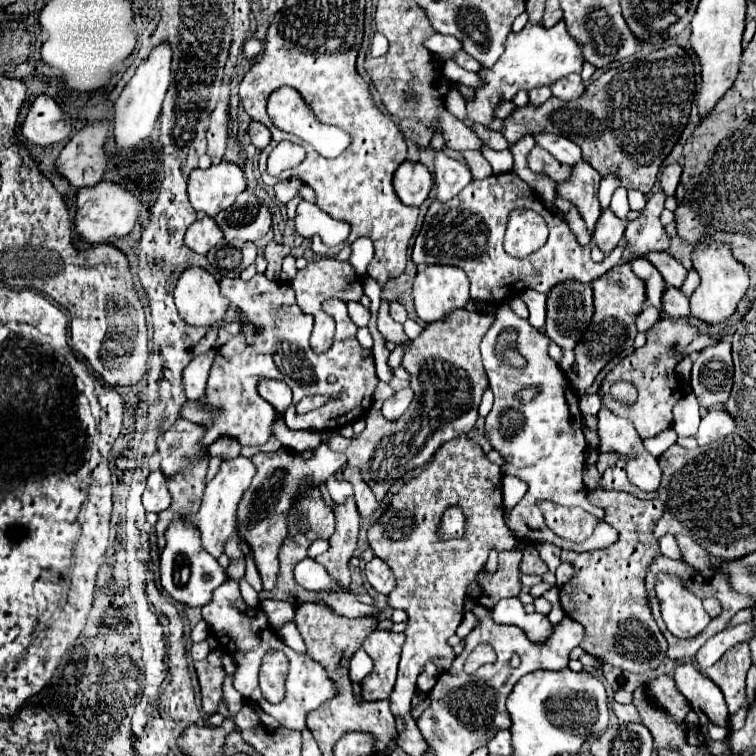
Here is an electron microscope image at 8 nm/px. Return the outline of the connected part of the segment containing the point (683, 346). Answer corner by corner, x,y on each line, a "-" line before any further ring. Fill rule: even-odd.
662,318
658,324
654,324
648,330
646,346
642,346
634,354
626,356
612,372
608,372
608,376
604,378
602,388
600,388
602,406
606,406
614,416
632,420
636,426
636,432
642,438
652,438
652,436
660,434
662,430
672,426
672,408
684,396
680,376
676,372
676,364
684,356
690,356
692,352
700,352
706,346
714,346
720,340
722,340
722,336
716,336
716,334
700,334
698,328
692,326
690,322
684,322
684,318
678,318
678,320
-
620,380
632,382
638,388
638,402
632,408
626,408
624,404
616,402
608,392
608,388

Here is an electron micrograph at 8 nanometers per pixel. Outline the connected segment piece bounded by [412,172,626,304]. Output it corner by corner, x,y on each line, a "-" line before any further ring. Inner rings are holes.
514,172
508,174
492,174
484,180
472,180
458,196
448,202
434,200
428,208
424,224
414,242
412,260
416,264
440,264
440,266
458,266
470,278
470,296
472,300
480,300
486,304
502,304
508,298
522,294
522,290
538,290
548,294
548,290
568,278
576,278
580,282
592,282
614,268
626,246
622,242
606,254
602,262
592,262
590,248
580,246
570,232
568,224
548,212
532,194
532,188
522,182
-
516,208
534,208
538,210
548,224
550,236
546,244
526,258
512,258
502,248
502,238
506,230
508,214

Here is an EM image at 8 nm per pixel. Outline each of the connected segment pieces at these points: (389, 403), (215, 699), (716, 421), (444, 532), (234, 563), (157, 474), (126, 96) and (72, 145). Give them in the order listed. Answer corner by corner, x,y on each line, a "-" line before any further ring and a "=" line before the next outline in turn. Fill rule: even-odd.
404,388
404,390
400,390
400,392
396,392
392,398
388,398
386,402
384,402
384,406
382,406
382,414
386,416
386,418
398,418
398,414
402,414
402,412
406,412
406,406
410,406
410,402
412,402
412,390
410,388
=
222,650
210,652
206,660
194,662
198,682
202,688
202,708
210,716
218,710
218,704
222,700
222,682
224,682
224,666
222,666
=
724,410
708,412
700,422
700,428
696,432
696,440
700,446
706,446
710,442
716,442
716,440
732,434
732,432
736,432
736,424
728,412
724,412
=
450,506
446,512
444,512
444,518
442,518
442,526
440,526
440,536
444,540
450,540
450,538
460,538
464,534
464,514
458,506
=
231,559
230,565
226,569
228,577
239,581
241,579
241,573
245,571
245,560
243,559
=
162,470
150,472
148,486
146,486
144,496
142,496
142,502
144,502
146,512
156,512
156,514
170,506
172,496
166,488
166,476
162,474
=
168,44
156,46
150,52
148,60
138,66
132,80
124,86
120,98
114,104
114,142
118,148
122,150
132,148
144,142
152,134
164,96
166,96
166,90
168,90
168,84
170,84
170,60
172,60
170,46
=
98,120
80,128
58,154
54,162
56,174
62,174
62,178
74,188
96,186
108,166
108,156
104,152
106,134
106,120

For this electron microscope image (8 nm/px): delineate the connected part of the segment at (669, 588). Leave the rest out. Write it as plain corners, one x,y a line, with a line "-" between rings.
658,572
654,590
660,602
662,620
676,638
692,638
712,620
702,608
702,600
682,584
680,576

